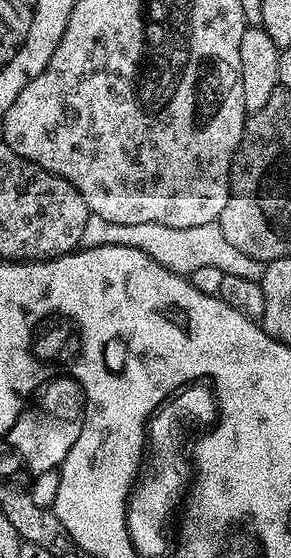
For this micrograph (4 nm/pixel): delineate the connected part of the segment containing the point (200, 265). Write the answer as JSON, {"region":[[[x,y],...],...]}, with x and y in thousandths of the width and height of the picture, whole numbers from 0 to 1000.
{"region":[[[306,384],[296,410],[282,410],[275,443],[347,443],[351,439],[433,439],[460,446],[488,446],[543,475],[605,487],[608,493],[656,495],[667,482],[708,482],[708,475],[735,475],[735,482],[763,482],[770,493],[804,496],[859,496],[897,500],[911,473],[873,461],[845,461],[777,432],[753,398],[708,403],[667,403],[653,410],[584,410],[584,403],[491,400],[488,403],[405,403],[395,396],[364,396],[364,389]]]}

